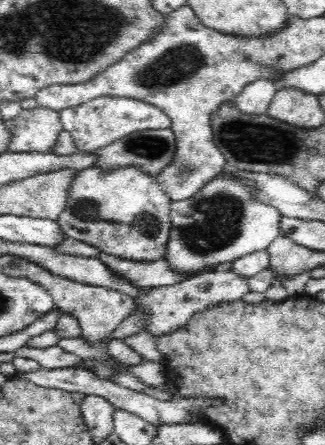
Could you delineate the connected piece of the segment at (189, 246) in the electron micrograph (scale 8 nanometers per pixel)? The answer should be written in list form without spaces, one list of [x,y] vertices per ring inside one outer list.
[[[222,173],[214,180],[208,181],[194,197],[171,203],[171,228],[165,257],[176,273],[188,273],[192,277],[206,267],[216,267],[254,252],[266,250],[279,236],[281,213],[275,207],[258,201],[251,191],[251,181],[236,176],[224,176]]]

